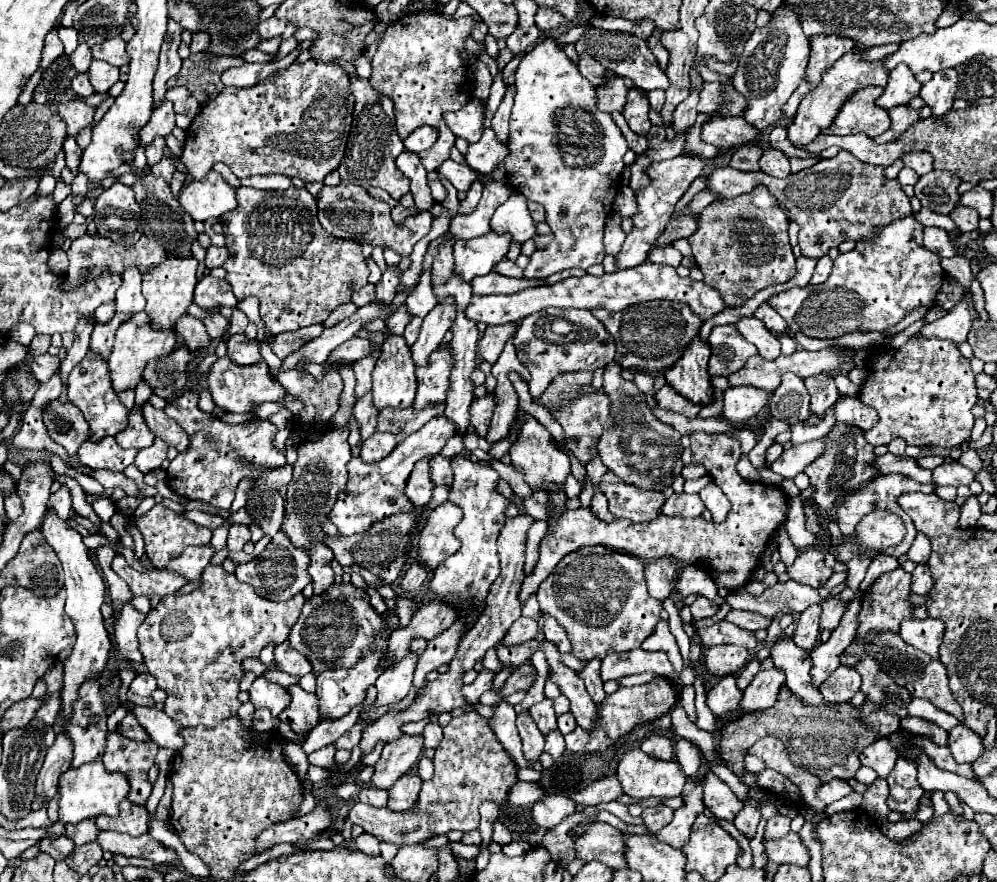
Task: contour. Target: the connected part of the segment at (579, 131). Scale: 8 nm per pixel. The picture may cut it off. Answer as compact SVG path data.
M546 38L544 42L538 42L522 60L520 60L520 66L516 70L516 100L514 100L514 106L512 106L512 118L510 118L510 136L508 136L508 142L510 142L510 148L512 148L512 154L508 156L508 160L504 160L504 166L506 166L506 178L508 182L512 184L512 188L516 192L522 192L530 202L538 202L546 208L546 222L548 226L552 228L554 232L554 238L552 242L542 248L542 250L536 250L532 256L530 256L530 264L524 268L524 278L546 278L554 272L560 272L560 270L566 270L566 268L582 268L586 270L588 266L592 264L598 264L602 262L604 258L604 246L602 246L602 236L604 236L604 220L606 216L612 212L612 204L614 204L614 196L620 188L620 174L624 170L624 154L628 150L628 142L626 138L622 136L620 128L614 124L612 116L604 116L604 112L598 112L596 106L594 106L594 86L578 72L576 64L566 56L566 52L558 46L558 42L554 38Z

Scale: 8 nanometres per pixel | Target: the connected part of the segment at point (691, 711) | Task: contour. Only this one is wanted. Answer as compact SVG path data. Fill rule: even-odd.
M684 685L681 696L680 703L684 707L689 720L693 723L696 721L696 708L695 708L695 689L693 685Z

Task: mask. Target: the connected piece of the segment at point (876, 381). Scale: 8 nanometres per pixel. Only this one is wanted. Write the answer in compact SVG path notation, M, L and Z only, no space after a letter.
M910 338L902 348L894 352L874 352L872 354L872 368L866 376L866 382L860 388L860 400L872 408L876 408L880 420L878 424L864 432L870 444L880 446L888 444L894 438L904 438L908 444L916 446L930 446L940 450L950 450L960 446L964 440L970 438L972 428L972 406L978 400L978 388L974 380L974 372L970 370L970 362L960 354L958 346L948 340L916 340Z

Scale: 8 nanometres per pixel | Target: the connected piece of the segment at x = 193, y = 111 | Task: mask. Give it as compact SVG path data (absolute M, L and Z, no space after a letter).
M172 88L166 92L162 102L172 102L174 104L174 112L176 114L186 114L188 118L194 118L200 110L200 106L196 104L196 100L192 100L190 92L186 88Z

